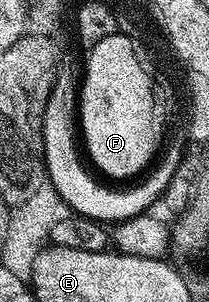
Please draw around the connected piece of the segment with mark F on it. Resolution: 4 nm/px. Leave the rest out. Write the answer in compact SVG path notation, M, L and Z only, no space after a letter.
M114 34L106 36L106 40L98 40L98 44L94 44L86 54L86 59L88 67L84 70L84 78L82 74L78 98L80 94L80 126L84 129L88 154L102 173L112 178L135 179L153 161L152 149L158 144L151 132L151 110L154 105L152 82L139 63L136 45L124 34Z

